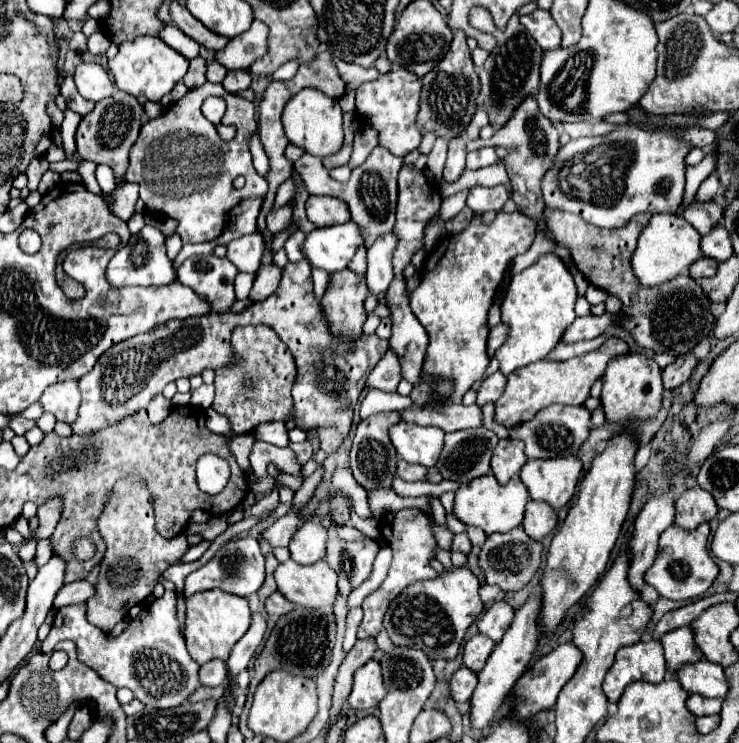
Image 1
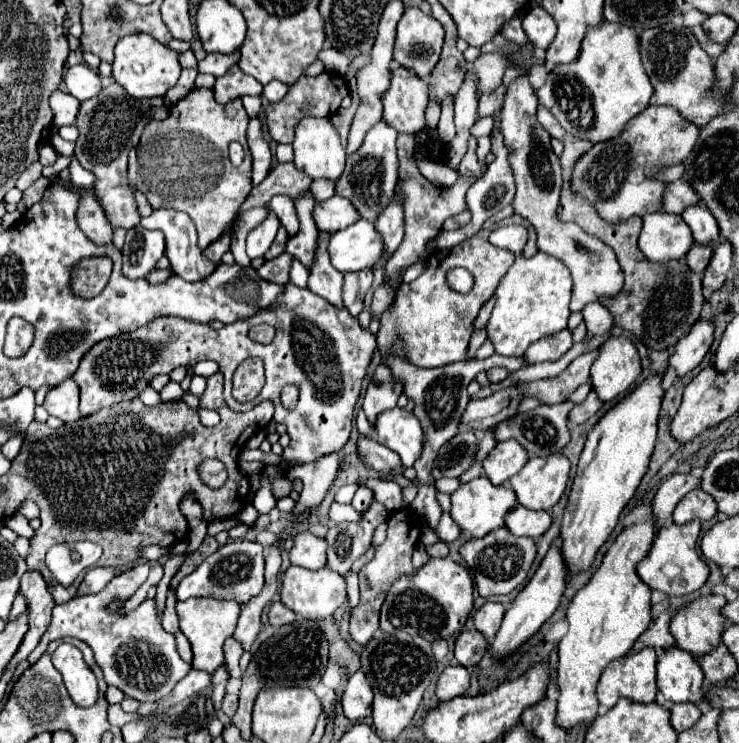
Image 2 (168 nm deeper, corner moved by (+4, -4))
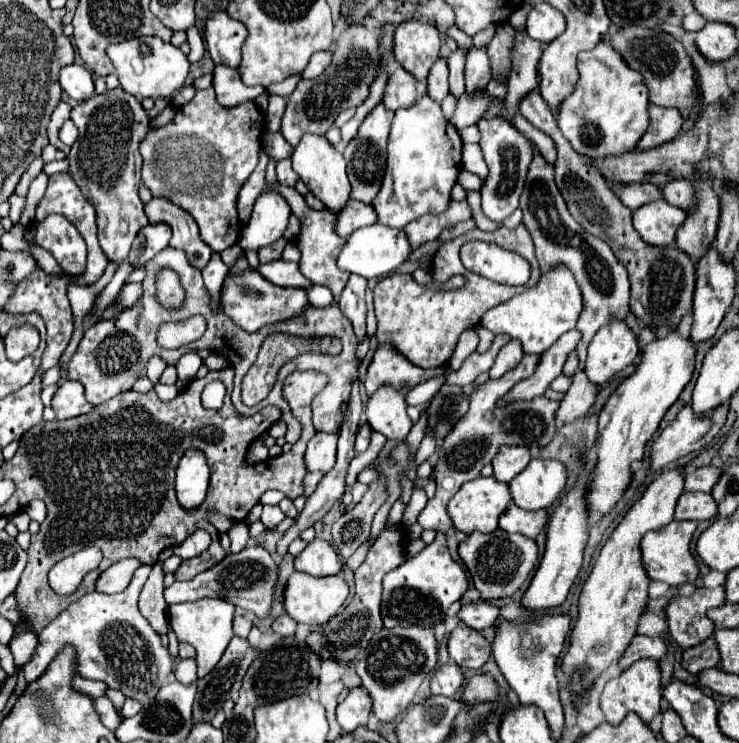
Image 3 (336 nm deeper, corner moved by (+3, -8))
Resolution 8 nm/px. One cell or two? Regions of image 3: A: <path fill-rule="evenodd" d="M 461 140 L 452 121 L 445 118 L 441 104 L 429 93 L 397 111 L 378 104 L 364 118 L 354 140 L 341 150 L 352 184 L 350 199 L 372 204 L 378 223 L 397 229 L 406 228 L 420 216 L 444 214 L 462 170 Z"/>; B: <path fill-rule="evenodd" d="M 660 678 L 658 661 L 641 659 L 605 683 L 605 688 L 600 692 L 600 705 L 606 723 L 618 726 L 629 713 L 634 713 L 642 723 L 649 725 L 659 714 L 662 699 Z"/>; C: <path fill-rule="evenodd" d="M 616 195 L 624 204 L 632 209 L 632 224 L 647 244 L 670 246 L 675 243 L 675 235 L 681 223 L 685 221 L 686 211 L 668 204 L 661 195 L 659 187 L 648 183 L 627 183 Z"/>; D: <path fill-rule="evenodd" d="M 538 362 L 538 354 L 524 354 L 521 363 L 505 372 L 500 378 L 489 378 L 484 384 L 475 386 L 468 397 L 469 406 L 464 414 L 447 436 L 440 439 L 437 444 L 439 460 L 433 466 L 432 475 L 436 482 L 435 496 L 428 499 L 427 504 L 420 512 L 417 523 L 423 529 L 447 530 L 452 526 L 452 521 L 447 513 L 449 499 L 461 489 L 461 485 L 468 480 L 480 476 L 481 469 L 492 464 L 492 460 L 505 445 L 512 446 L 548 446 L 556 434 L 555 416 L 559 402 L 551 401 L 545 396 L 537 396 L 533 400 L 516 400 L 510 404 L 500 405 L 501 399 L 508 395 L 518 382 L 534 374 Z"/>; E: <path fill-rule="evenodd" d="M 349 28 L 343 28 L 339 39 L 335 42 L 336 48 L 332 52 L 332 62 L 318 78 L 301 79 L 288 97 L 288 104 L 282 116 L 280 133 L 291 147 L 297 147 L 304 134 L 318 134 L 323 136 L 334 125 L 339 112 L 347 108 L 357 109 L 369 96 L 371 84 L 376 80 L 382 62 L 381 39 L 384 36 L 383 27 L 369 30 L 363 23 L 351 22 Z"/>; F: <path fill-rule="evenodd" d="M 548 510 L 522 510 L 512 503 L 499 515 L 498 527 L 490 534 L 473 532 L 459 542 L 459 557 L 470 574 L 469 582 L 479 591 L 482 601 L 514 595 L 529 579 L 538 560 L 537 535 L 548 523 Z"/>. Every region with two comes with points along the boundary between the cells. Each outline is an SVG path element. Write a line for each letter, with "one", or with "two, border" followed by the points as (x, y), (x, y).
A: two, border (394, 111), (385, 145), (384, 173), (381, 176), (380, 185), (372, 199), (372, 203)
B: one
C: two, border (662, 198), (649, 200), (632, 210)
D: one
E: one
F: two, border (498, 527), (516, 532), (533, 539)

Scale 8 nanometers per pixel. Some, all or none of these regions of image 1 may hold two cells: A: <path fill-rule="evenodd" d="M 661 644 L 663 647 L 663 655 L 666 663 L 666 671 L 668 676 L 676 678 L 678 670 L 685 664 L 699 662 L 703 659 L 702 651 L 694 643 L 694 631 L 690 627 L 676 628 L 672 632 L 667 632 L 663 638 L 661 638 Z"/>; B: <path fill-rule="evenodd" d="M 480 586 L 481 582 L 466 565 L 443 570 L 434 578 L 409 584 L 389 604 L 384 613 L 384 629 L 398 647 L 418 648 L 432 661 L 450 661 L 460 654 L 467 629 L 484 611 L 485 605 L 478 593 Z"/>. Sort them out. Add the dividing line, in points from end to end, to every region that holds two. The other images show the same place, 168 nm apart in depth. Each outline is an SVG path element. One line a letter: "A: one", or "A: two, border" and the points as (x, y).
A: one
B: one

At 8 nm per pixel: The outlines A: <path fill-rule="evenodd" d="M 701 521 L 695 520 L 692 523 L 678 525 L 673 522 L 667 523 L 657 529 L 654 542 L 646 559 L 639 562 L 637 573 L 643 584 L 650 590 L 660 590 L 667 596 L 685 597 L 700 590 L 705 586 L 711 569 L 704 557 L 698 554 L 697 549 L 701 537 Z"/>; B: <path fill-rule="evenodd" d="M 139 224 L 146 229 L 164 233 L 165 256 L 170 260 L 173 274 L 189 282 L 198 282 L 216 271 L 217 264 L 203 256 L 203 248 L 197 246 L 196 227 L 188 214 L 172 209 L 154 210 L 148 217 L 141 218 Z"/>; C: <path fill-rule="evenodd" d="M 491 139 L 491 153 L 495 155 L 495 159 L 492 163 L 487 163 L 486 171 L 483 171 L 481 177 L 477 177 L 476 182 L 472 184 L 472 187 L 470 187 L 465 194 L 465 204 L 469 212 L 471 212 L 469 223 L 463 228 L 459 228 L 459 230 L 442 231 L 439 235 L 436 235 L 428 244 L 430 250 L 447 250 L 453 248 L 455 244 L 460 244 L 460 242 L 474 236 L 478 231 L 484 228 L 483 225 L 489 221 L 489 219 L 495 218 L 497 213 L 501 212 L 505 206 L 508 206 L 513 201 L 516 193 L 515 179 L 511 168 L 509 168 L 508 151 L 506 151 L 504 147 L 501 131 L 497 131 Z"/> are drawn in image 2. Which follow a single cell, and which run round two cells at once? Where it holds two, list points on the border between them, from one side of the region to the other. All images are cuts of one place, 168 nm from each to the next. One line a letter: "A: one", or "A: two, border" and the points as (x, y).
A: one
B: one
C: one

